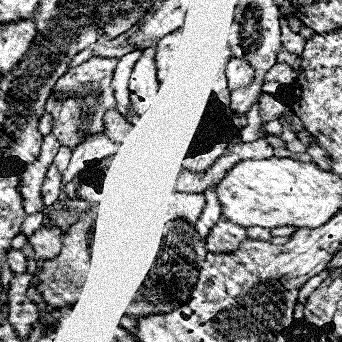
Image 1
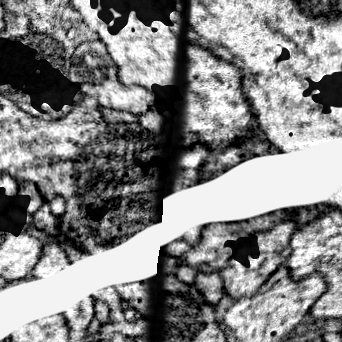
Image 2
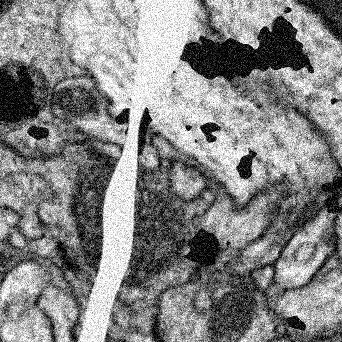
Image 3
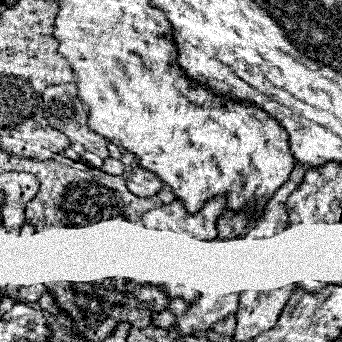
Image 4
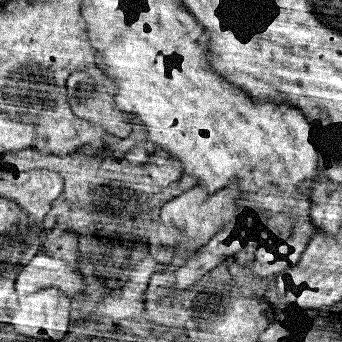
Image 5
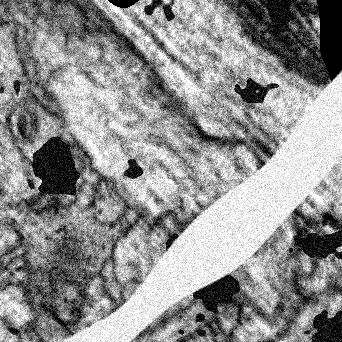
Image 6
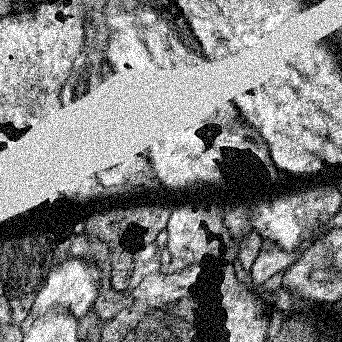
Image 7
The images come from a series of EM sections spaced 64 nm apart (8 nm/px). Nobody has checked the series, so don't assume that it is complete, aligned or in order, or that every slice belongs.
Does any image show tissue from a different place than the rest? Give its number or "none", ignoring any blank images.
1

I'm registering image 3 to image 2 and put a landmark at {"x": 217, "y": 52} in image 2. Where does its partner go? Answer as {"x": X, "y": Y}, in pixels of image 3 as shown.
{"x": 267, "y": 76}

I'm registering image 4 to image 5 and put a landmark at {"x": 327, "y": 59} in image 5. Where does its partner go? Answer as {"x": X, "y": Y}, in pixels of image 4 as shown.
{"x": 303, "y": 82}

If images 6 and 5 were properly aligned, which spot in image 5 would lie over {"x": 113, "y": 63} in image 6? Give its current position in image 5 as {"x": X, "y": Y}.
{"x": 171, "y": 27}

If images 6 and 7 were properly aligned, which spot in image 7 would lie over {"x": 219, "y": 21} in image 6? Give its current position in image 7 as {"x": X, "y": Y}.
{"x": 307, "y": 56}

